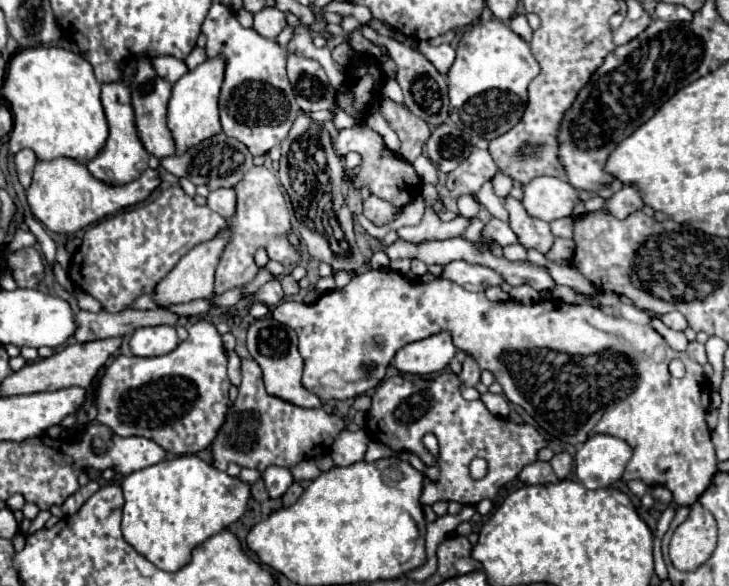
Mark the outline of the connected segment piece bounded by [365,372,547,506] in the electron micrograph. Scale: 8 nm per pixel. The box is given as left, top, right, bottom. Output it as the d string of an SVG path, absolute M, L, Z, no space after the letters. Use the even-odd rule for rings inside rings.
M443 372L433 380L393 376L381 382L371 396L365 432L369 438L387 444L395 452L409 450L417 454L425 466L439 466L441 476L437 482L423 478L425 484L421 492L421 504L429 506L441 500L475 506L483 498L495 498L499 488L511 482L523 470L523 466L535 462L537 452L547 444L533 426L517 426L507 418L493 416L481 400L465 400L453 372ZM427 432L435 434L439 440L439 458L429 456L429 452L421 448L421 438ZM477 456L485 458L489 464L489 472L481 480L473 480L469 476L469 462Z

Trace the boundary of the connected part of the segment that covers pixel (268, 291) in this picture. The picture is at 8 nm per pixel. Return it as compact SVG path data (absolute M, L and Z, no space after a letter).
M275 280L263 284L263 286L261 286L253 296L255 296L255 300L263 302L263 304L269 306L269 308L277 306L277 304L285 298L285 296L283 296L283 288L281 288L281 284L275 282Z

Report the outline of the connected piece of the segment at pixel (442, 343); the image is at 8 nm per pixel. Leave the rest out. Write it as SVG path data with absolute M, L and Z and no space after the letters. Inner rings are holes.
M439 332L437 336L403 346L395 354L393 366L405 374L433 374L441 372L455 356L455 352L457 348L453 346L451 336L447 332Z

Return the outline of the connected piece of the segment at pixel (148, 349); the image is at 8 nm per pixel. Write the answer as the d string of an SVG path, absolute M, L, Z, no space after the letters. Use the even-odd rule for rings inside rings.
M153 326L153 328L137 328L133 332L129 348L135 356L163 356L175 350L179 338L171 326Z

